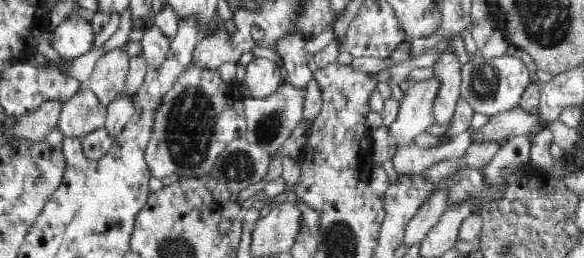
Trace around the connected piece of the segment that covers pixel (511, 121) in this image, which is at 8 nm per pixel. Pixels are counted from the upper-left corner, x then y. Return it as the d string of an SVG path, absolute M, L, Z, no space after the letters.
M518 104L510 110L491 115L489 122L471 136L471 142L498 142L502 138L536 134L548 128L538 108L527 111Z

